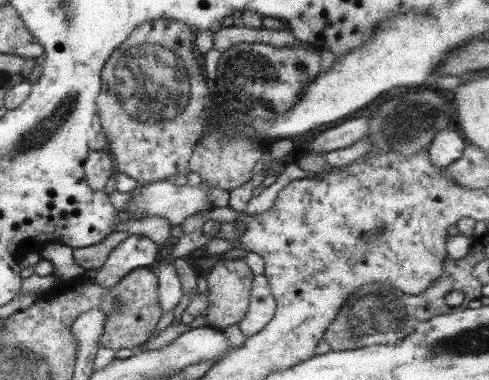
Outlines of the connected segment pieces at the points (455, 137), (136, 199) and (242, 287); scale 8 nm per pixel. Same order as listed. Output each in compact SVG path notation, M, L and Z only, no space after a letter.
M450 126L435 134L435 140L429 144L428 158L436 168L448 168L463 157L467 143L457 126Z
M163 180L134 189L130 198L133 218L140 220L147 216L161 216L171 226L181 225L199 210L214 208L204 193L207 188L212 186L202 182L197 187L176 187L172 180Z
M242 258L237 261L218 261L207 275L207 290L210 294L210 304L204 316L209 326L220 330L230 325L236 325L247 316L250 309L253 279L255 275L250 271L248 263Z

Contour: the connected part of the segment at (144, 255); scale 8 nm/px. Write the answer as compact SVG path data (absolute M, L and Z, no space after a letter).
M139 234L128 235L110 254L99 269L86 270L91 281L100 286L111 287L137 268L151 268L156 262L159 248L156 243L147 241Z

